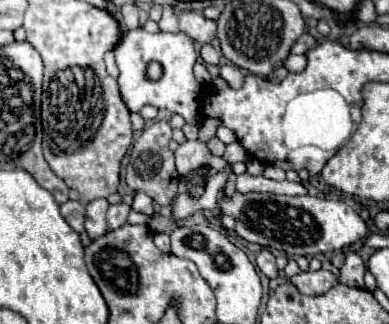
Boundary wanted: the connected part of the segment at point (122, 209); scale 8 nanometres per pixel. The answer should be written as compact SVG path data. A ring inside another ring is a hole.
M113 204L113 206L109 206L109 212L107 212L107 224L109 224L109 228L111 230L121 228L127 222L129 210L131 208L127 204Z

